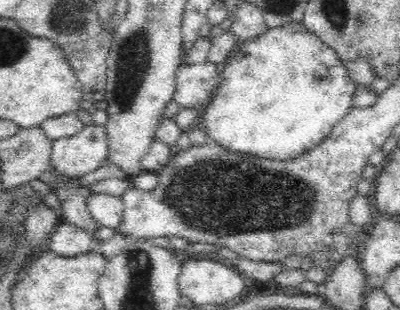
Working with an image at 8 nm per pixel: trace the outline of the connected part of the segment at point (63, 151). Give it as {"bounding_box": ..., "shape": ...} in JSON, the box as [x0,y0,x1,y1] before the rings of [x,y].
{"bounding_box":[52,125,109,179],"shape":[[[86,125],[79,134],[54,142],[52,172],[67,179],[81,178],[99,170],[109,154],[109,138],[104,125]]]}

